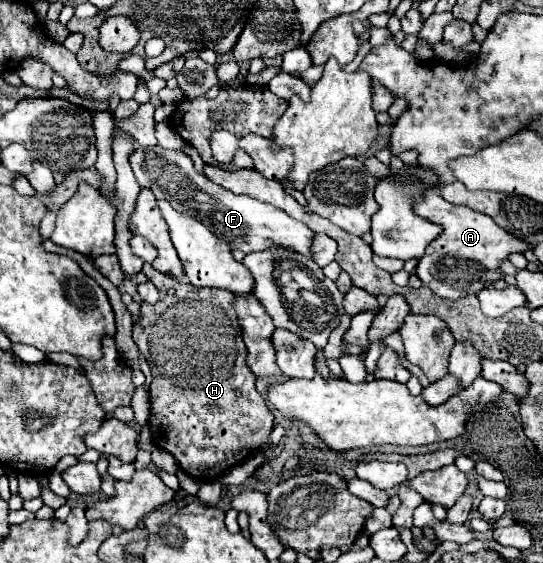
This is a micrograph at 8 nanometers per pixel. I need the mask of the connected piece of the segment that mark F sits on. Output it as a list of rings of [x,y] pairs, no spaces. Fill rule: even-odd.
[[[139,146],[131,158],[129,158],[135,178],[143,188],[149,188],[155,198],[165,198],[177,208],[179,212],[185,212],[187,216],[193,216],[195,220],[201,220],[201,224],[209,226],[209,230],[225,240],[231,250],[241,250],[245,254],[265,250],[271,246],[285,246],[293,248],[295,252],[301,252],[305,256],[311,256],[309,244],[313,238],[313,232],[301,224],[299,220],[287,216],[285,212],[259,202],[249,196],[233,194],[215,182],[207,180],[203,174],[199,174],[193,168],[193,160],[181,152],[181,150],[165,150],[161,146]]]

